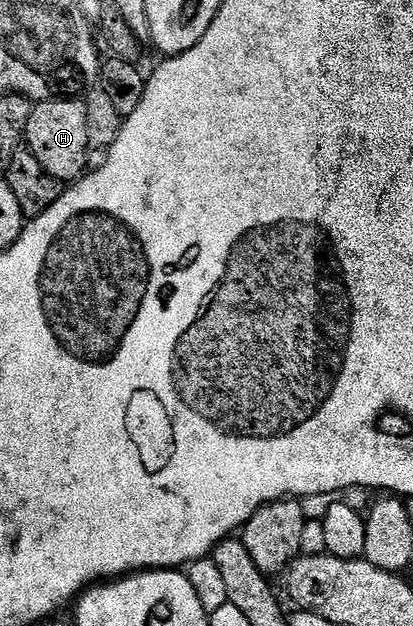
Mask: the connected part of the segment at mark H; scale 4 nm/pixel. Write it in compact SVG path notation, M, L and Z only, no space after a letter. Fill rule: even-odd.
M58 97L52 101L36 102L27 119L23 141L35 159L43 163L43 171L47 171L47 175L62 183L81 180L89 165L87 107L84 100Z

